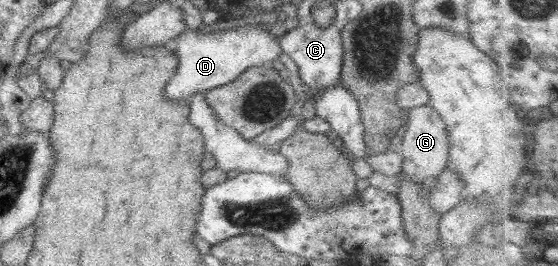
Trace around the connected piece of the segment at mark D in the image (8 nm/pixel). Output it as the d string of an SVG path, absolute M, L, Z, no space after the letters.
M264 23L242 24L241 27L209 32L206 35L200 30L186 28L165 46L178 59L176 74L168 81L165 90L167 97L176 101L189 101L193 94L224 86L238 78L247 68L266 64L270 60L277 62L283 52Z

